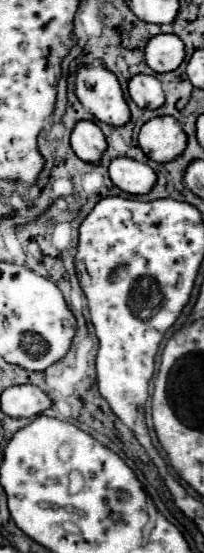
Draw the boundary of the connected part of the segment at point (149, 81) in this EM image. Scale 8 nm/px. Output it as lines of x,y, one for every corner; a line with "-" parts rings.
136,74
128,82
128,94
140,108
156,110
164,102
164,92
156,76
148,74

